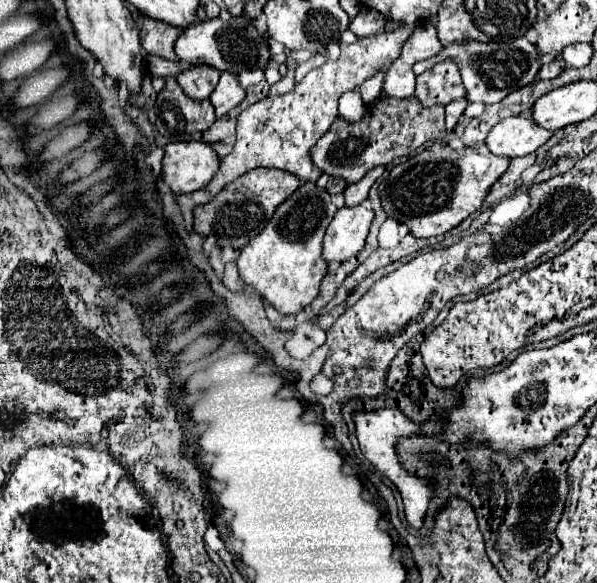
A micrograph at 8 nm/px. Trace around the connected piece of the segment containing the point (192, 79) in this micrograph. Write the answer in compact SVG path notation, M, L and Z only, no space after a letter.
M191 66L189 70L181 72L177 76L179 86L183 92L193 100L205 100L215 90L215 84L219 80L219 72L211 66Z

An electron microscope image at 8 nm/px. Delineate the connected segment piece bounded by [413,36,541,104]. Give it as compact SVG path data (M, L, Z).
M523 36L523 38L515 38L511 42L453 44L453 46L443 48L437 56L433 56L429 60L415 62L413 72L421 74L421 72L429 70L433 64L437 64L439 60L445 60L445 58L453 58L455 62L459 62L463 84L467 88L467 100L481 102L481 104L495 104L495 102L503 100L507 94L531 84L533 80L537 80L537 74L539 74L539 68L541 68L537 46Z

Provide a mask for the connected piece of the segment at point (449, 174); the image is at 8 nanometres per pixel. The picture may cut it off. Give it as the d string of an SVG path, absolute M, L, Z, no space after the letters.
M435 142L429 148L425 148L423 152L411 156L409 160L401 162L401 164L397 164L395 168L391 168L381 178L379 188L377 188L379 200L381 200L381 206L387 212L387 216L405 224L415 238L439 236L439 234L445 234L451 228L459 226L471 212L481 208L481 202L485 200L489 188L493 186L493 182L497 182L501 178L501 174L507 170L507 166L509 166L509 160L503 156L491 154L485 144L479 148L453 150L449 146L443 146L441 142Z

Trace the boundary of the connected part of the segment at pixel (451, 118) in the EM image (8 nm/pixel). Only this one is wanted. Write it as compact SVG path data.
M459 98L459 100L453 100L445 106L445 124L447 124L447 130L451 132L455 128L455 124L459 122L459 118L463 116L463 110L467 106L467 100L465 98Z

